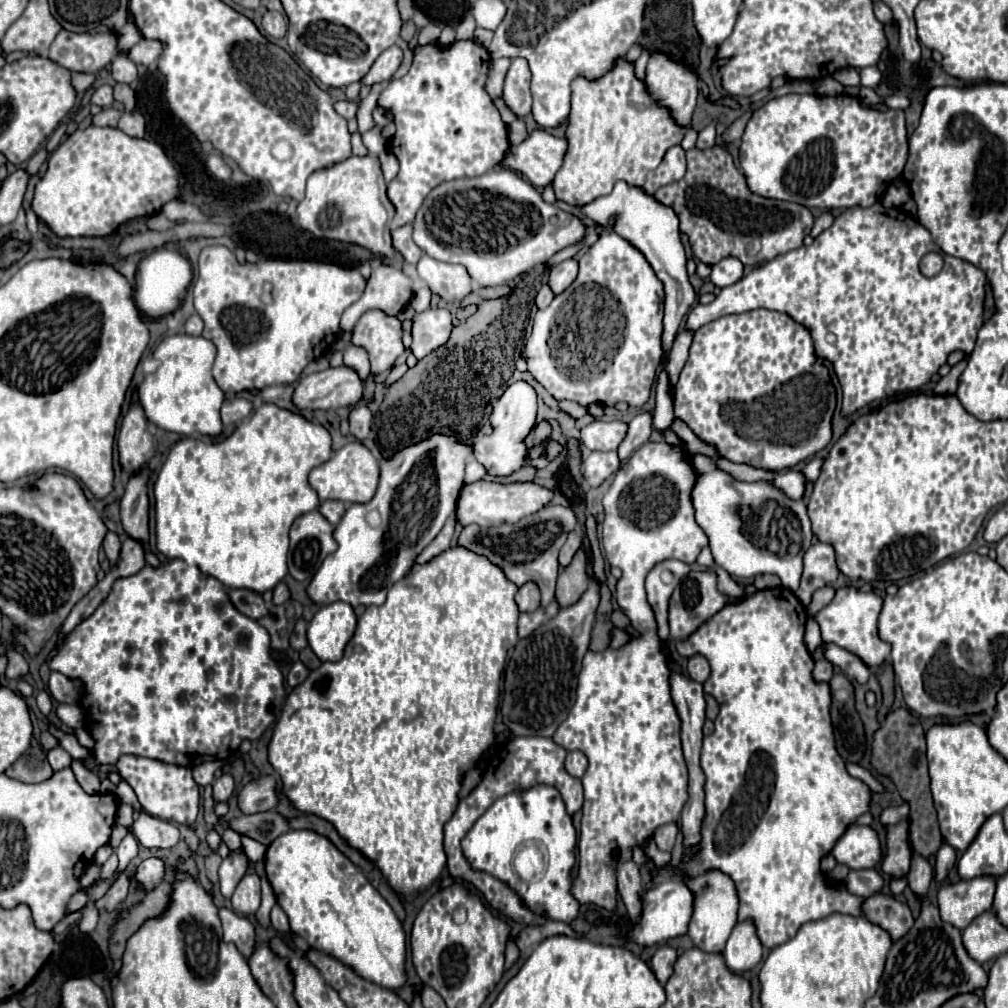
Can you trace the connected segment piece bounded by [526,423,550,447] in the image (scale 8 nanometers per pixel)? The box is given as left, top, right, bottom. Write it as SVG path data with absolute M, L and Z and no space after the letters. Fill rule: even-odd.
M542 423L542 425L538 425L538 427L532 429L532 433L530 433L530 437L526 439L526 443L528 443L528 447L532 447L536 441L546 439L548 435L550 435L550 425L548 425L548 423Z

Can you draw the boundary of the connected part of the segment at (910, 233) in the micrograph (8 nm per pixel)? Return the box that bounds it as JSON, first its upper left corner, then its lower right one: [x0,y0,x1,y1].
[684,203,986,417]

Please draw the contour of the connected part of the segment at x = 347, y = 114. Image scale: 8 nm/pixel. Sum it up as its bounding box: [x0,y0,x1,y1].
[334,101,358,121]

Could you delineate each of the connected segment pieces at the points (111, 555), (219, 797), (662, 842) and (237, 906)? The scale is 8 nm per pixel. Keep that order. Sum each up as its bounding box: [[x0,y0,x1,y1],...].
[[104,531,122,565],[212,773,234,803],[654,823,678,851],[232,875,261,913]]

